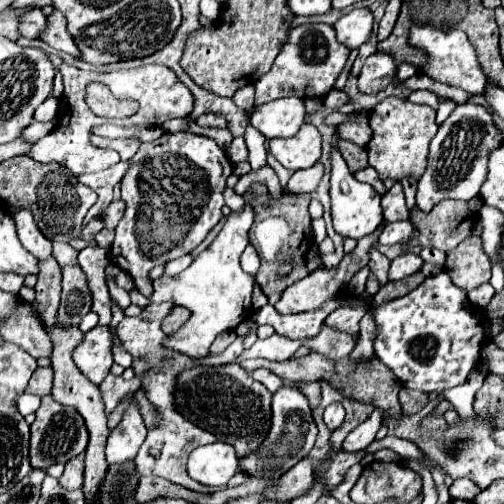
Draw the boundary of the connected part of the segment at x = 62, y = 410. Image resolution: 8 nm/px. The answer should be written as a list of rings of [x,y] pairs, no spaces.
[[[51,395],[41,399],[41,407],[37,409],[37,419],[31,425],[31,465],[35,469],[47,469],[53,463],[67,463],[75,455],[83,453],[89,441],[87,427],[83,417],[73,409],[61,403],[55,403]]]

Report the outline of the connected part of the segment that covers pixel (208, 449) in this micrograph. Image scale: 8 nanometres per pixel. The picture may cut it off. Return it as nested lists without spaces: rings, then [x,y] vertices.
[[[223,441],[197,447],[187,461],[191,479],[215,487],[227,485],[227,481],[237,473],[237,467],[239,459],[235,455],[235,447]]]

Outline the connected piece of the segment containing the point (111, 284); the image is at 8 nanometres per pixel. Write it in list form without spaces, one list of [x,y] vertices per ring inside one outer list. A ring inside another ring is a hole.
[[[106,277],[106,279],[111,298],[117,302],[122,310],[125,310],[131,304],[129,294],[124,289],[118,287],[114,279],[109,277]]]

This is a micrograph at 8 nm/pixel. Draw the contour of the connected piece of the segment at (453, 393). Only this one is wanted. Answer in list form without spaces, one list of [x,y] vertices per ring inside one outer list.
[[[481,364],[471,371],[469,381],[465,385],[453,387],[443,391],[443,399],[453,405],[453,409],[459,413],[461,419],[475,419],[475,409],[473,409],[473,397],[483,385],[486,374],[488,373],[486,365]]]

